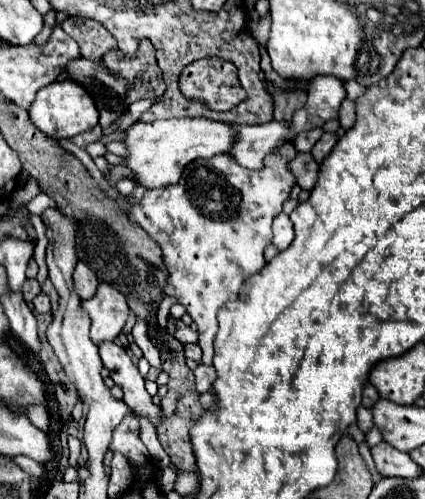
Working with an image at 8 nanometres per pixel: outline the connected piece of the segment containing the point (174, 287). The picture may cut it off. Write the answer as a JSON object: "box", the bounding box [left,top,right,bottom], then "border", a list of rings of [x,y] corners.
{"box":[128,141,296,365],"border":[[[288,141],[284,143],[276,153],[268,155],[264,161],[266,167],[260,171],[252,171],[242,167],[236,159],[230,155],[216,155],[212,159],[198,159],[196,163],[190,163],[184,169],[184,175],[180,183],[152,189],[148,191],[140,203],[136,203],[128,217],[132,223],[140,225],[162,249],[164,263],[170,271],[168,287],[164,289],[166,295],[172,295],[186,307],[186,311],[192,315],[194,323],[198,325],[202,347],[202,363],[212,365],[214,347],[212,341],[218,333],[218,311],[228,301],[236,301],[242,289],[242,283],[248,275],[258,273],[266,261],[264,261],[264,249],[272,241],[272,219],[282,211],[282,203],[290,197],[290,191],[296,183],[296,177],[292,175],[288,163],[296,157],[294,145]]]}

